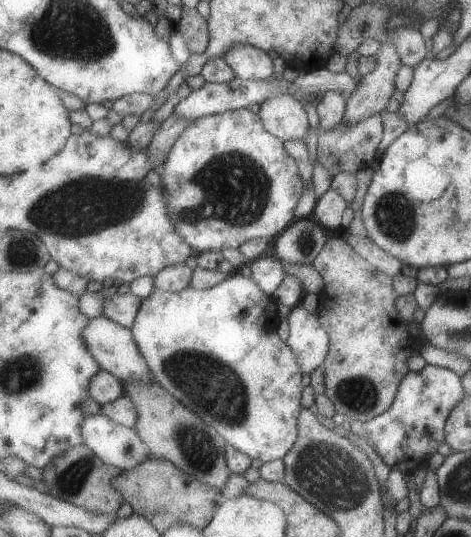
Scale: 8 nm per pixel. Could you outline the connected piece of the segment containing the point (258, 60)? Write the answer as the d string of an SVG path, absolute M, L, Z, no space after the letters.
M234 45L222 53L222 59L232 69L236 78L243 80L263 80L275 77L272 60L266 52L252 45Z

